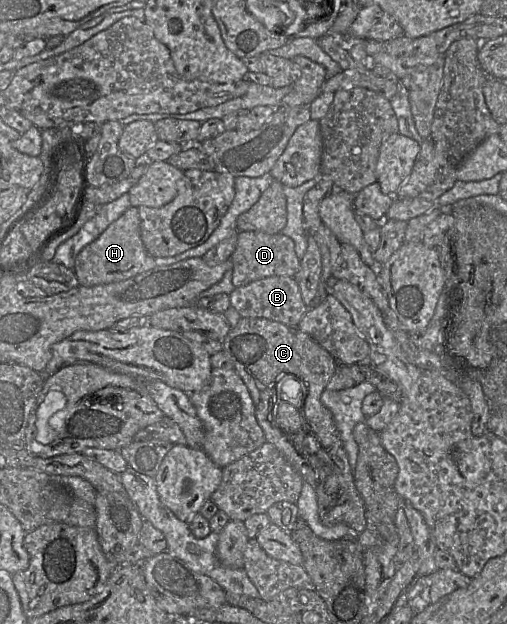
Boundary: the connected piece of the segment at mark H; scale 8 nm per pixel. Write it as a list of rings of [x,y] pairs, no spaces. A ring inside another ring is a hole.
[[[130,206],[98,238],[79,252],[73,270],[79,285],[90,287],[127,280],[156,266],[155,258],[147,252],[140,236],[138,207]]]

